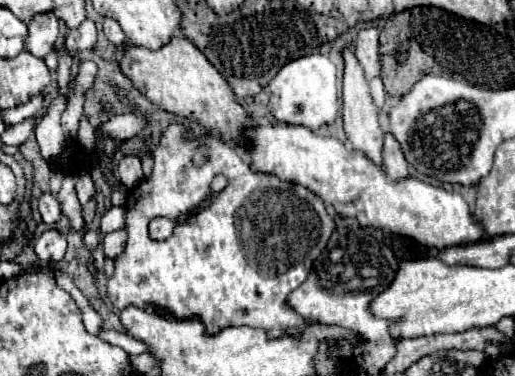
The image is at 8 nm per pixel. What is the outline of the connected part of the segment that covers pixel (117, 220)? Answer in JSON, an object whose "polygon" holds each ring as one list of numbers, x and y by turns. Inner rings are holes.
{"polygon":[[111,208,103,218,101,218,101,232,105,234,105,230,113,232,125,226,125,210,123,208]]}

